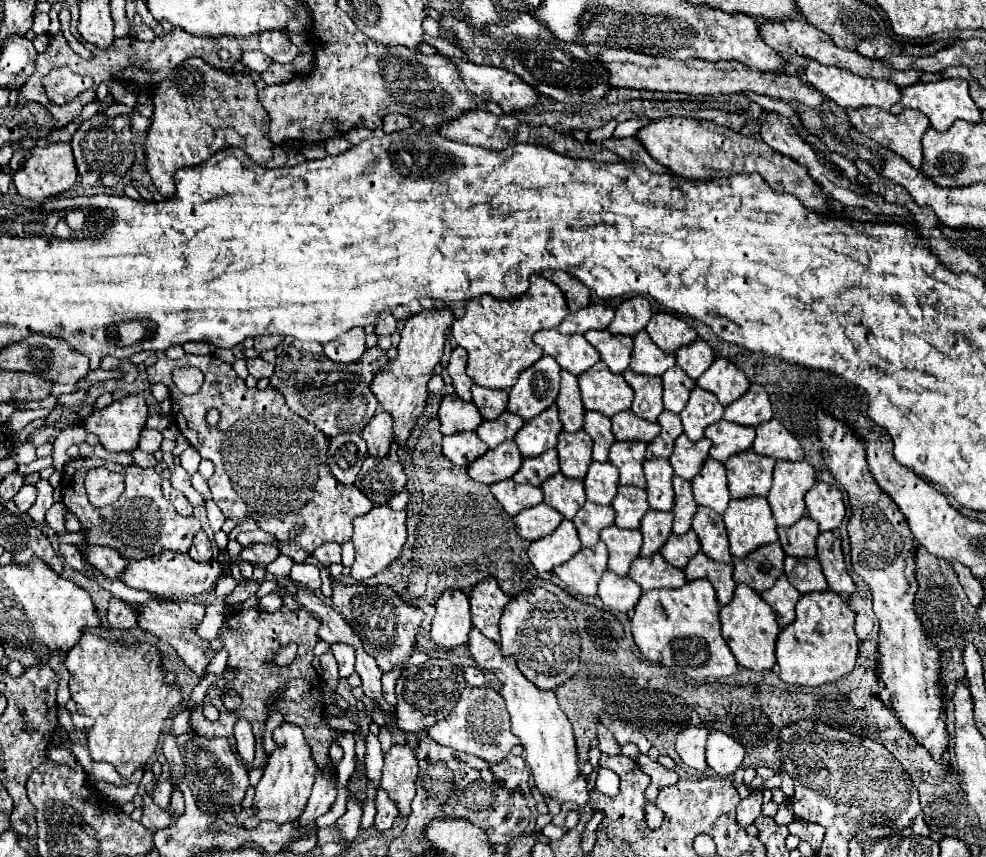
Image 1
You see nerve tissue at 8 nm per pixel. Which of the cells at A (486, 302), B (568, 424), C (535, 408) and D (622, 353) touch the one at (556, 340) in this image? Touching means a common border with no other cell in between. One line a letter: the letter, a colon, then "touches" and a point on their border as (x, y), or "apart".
A: touches (536, 343)
B: touches (569, 372)
C: touches (554, 360)
D: touches (592, 345)

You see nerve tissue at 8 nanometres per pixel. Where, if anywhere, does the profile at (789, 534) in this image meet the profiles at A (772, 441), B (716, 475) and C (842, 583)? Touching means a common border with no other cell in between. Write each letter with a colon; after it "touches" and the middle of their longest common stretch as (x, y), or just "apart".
A: apart
B: apart
C: touches (815, 545)

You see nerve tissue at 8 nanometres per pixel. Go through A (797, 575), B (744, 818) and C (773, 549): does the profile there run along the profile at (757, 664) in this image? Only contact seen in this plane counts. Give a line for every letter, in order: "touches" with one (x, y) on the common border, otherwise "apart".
A: apart
B: apart
C: touches (750, 587)

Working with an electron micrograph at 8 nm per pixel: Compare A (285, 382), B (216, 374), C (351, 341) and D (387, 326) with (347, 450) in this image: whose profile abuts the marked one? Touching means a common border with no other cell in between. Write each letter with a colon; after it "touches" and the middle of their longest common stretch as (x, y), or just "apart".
A: touches (345, 432)
B: touches (329, 468)
C: apart
D: apart

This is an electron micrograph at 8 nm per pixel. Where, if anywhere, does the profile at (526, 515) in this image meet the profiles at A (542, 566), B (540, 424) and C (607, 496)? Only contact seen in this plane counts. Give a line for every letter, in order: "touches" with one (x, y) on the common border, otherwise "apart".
A: touches (548, 533)
B: apart
C: apart

